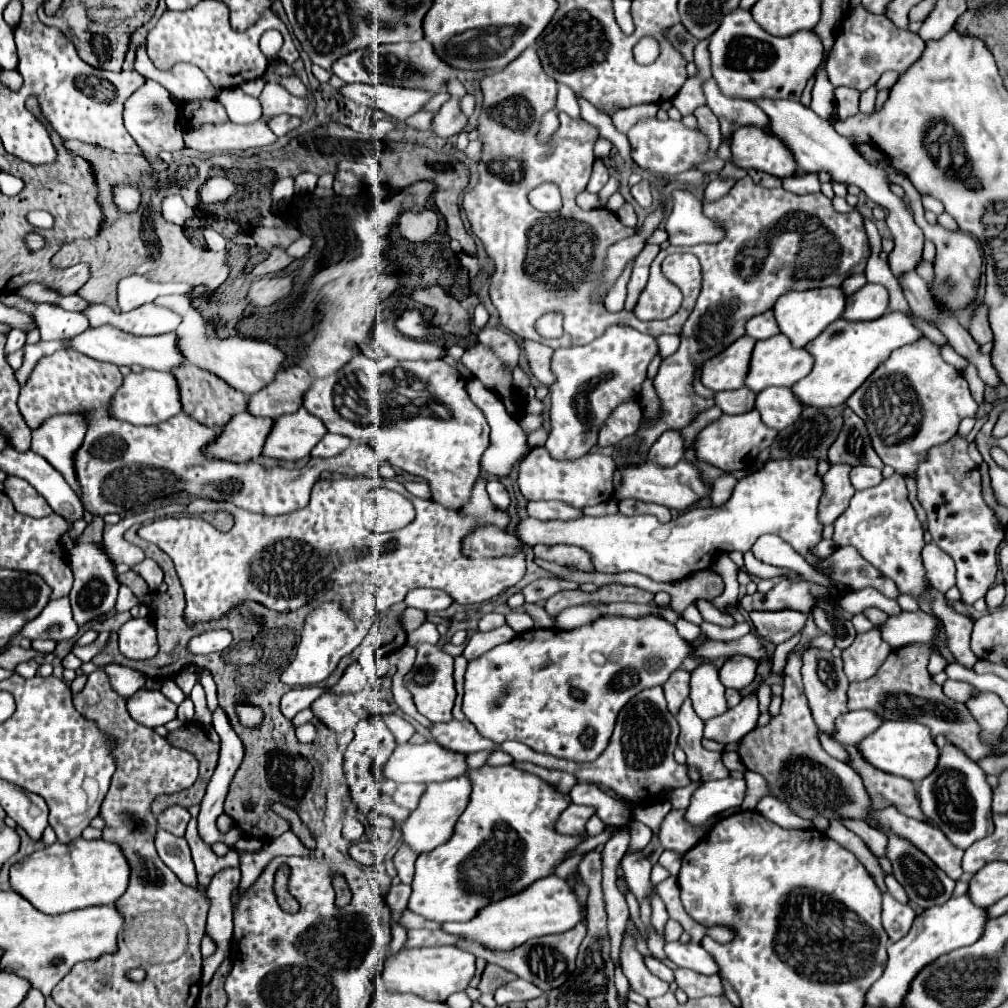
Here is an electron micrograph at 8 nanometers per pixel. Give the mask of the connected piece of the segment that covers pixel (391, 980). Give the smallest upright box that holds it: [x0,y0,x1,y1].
[383,945,475,1001]

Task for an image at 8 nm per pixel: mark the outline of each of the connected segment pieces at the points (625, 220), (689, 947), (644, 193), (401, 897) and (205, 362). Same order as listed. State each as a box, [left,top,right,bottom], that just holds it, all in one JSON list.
[[617,202,637,227],[667,941,719,975],[631,179,651,207],[385,883,411,913],[153,295,287,395]]

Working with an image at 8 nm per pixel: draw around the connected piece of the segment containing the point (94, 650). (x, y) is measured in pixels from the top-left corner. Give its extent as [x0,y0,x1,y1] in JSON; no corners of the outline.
[70,631,109,663]

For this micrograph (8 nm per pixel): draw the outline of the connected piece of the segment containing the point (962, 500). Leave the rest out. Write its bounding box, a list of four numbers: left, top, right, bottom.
[917,435,1005,605]

